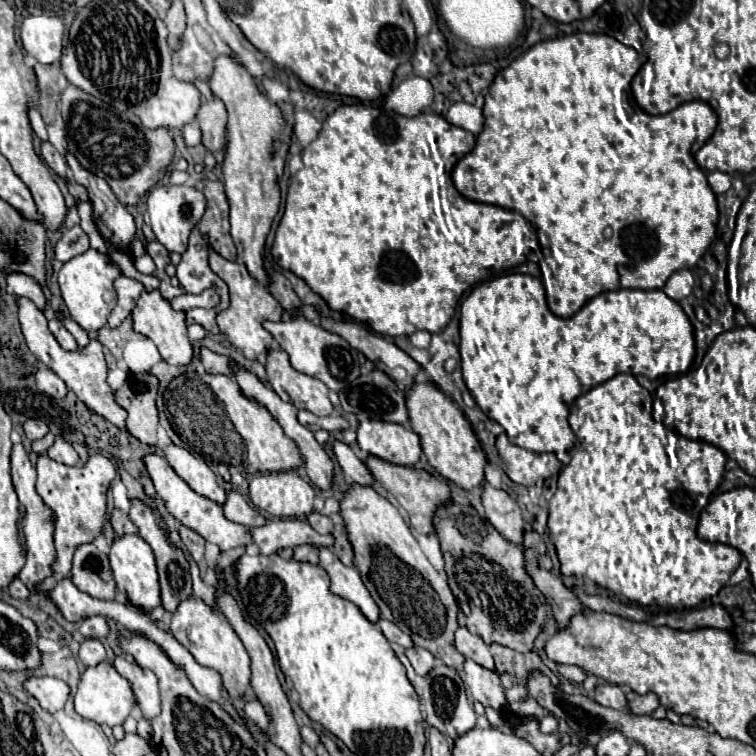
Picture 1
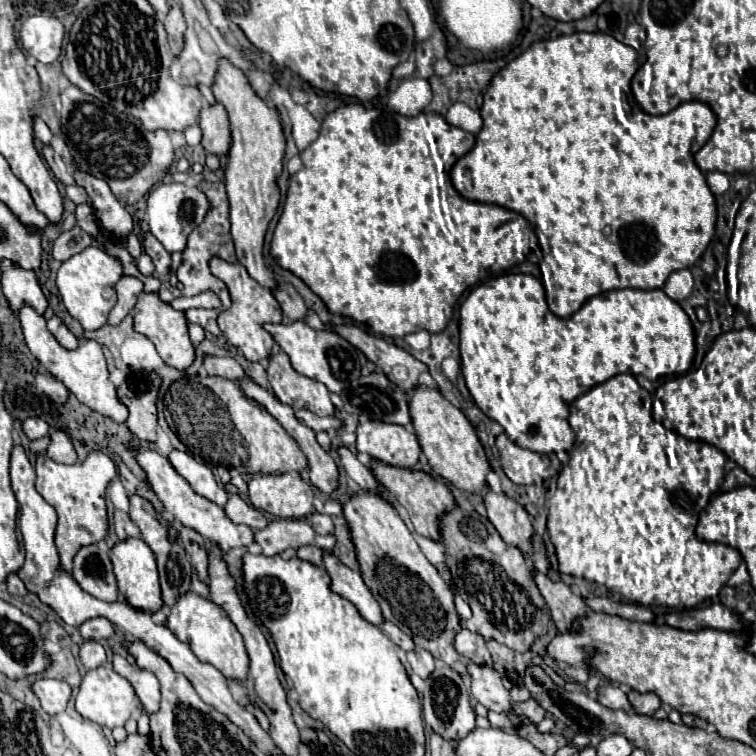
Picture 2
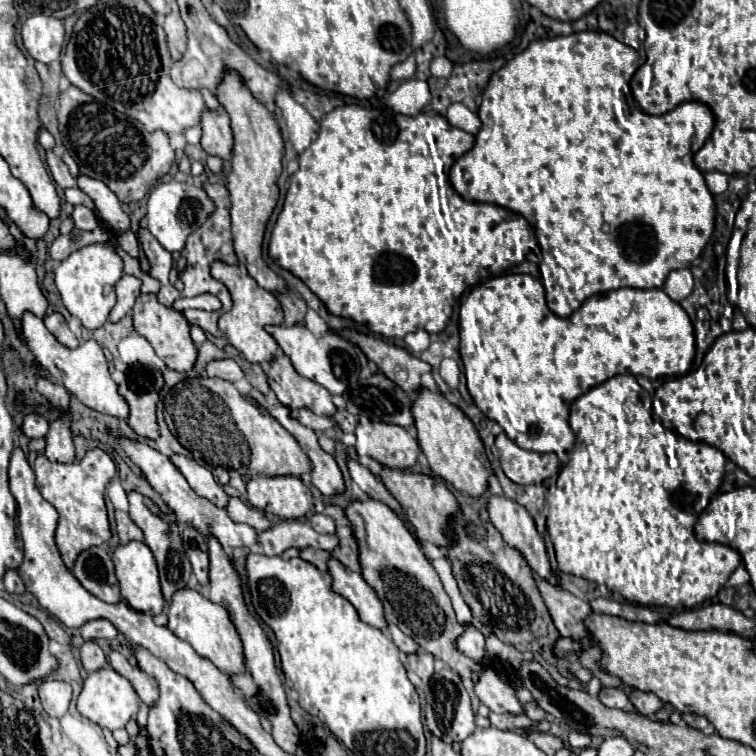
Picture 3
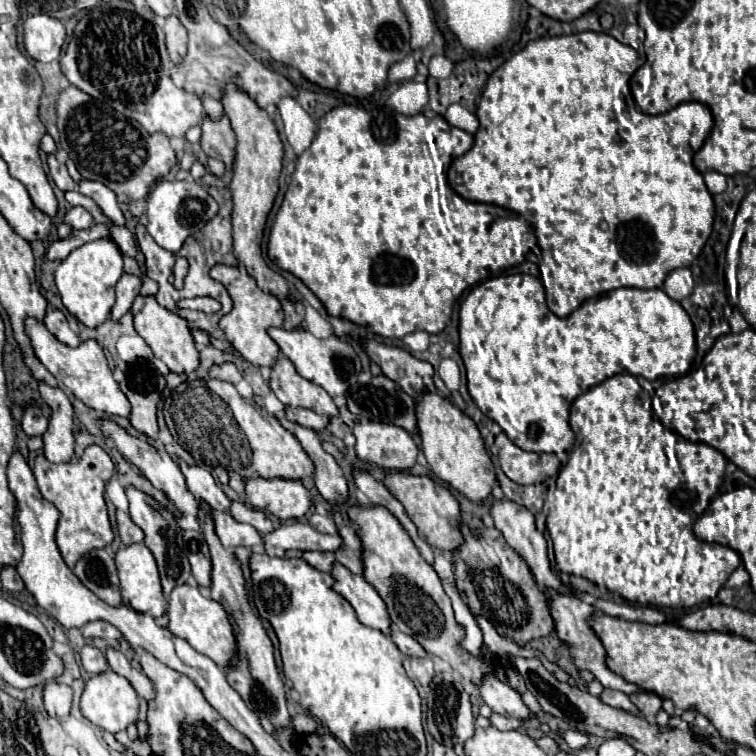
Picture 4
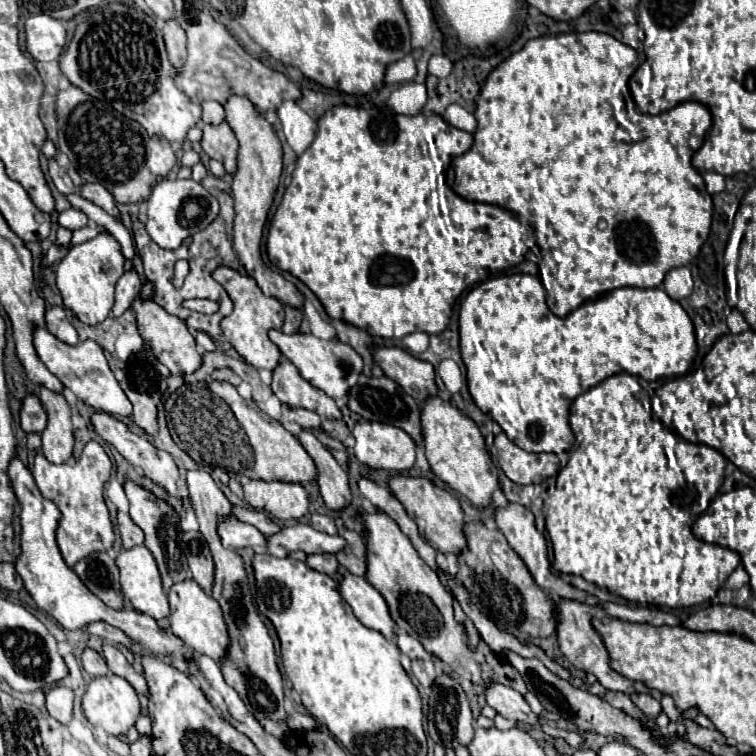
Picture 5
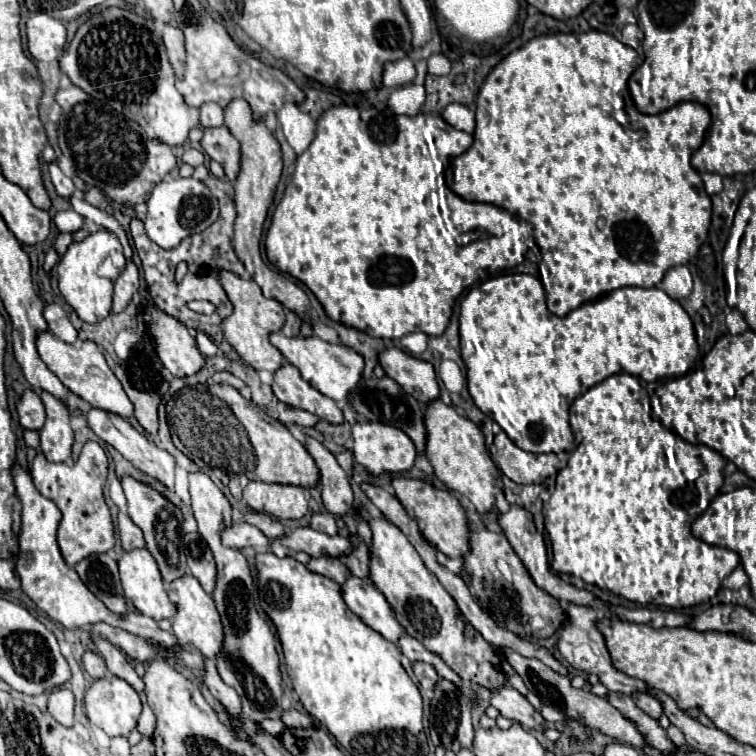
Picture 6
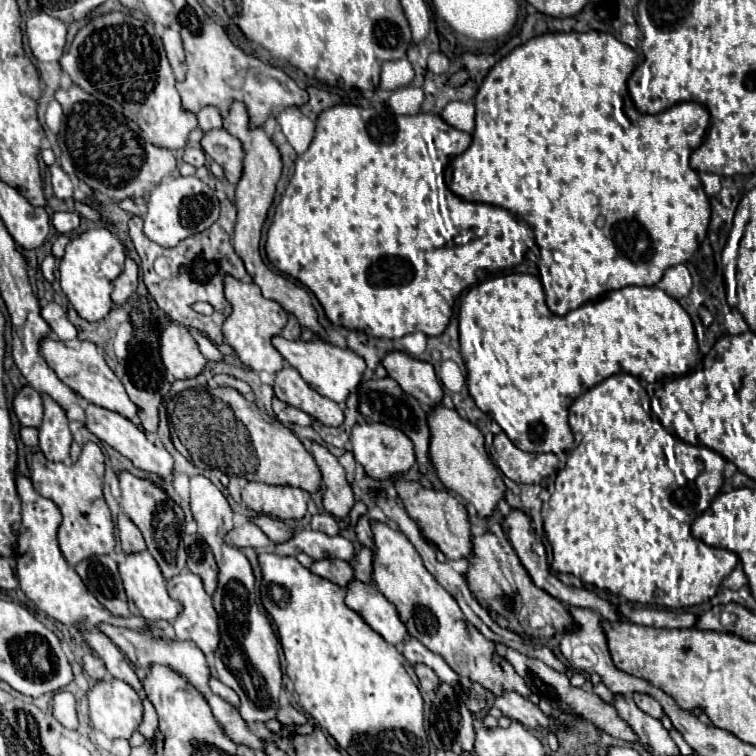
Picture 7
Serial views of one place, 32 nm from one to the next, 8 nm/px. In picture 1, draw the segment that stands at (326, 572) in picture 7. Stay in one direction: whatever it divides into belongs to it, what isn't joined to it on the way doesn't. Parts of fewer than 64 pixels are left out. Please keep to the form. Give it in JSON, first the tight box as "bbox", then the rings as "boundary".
{"bbox":[294,544,320,564],"boundary":[[[312,544],[298,546],[298,548],[294,550],[294,558],[296,558],[296,560],[300,560],[300,562],[320,564],[320,558],[318,558],[318,552],[316,552],[316,546],[312,546]]]}

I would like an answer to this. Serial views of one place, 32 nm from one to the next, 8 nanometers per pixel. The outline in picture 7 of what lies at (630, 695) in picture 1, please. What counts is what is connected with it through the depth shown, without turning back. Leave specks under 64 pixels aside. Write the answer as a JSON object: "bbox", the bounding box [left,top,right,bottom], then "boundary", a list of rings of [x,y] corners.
{"bbox":[634,694,664,718],"boundary":[[[634,694],[634,702],[636,702],[636,706],[642,710],[642,712],[646,712],[646,714],[650,714],[652,718],[662,718],[664,716],[664,710],[662,710],[662,706],[660,706],[660,702],[656,702],[652,696],[648,696],[648,694]]]}

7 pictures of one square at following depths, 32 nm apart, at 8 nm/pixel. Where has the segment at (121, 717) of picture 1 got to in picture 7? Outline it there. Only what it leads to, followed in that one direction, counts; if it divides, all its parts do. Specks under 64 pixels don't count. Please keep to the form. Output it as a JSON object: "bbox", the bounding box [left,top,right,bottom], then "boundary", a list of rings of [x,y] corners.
{"bbox":[88,678,144,740],"boundary":[[[104,678],[104,680],[96,682],[96,686],[88,692],[88,708],[90,708],[92,726],[96,730],[100,730],[104,736],[108,736],[110,740],[114,740],[114,738],[128,740],[142,724],[144,708],[142,708],[140,696],[136,694],[136,690],[132,686],[128,686],[116,678]]]}

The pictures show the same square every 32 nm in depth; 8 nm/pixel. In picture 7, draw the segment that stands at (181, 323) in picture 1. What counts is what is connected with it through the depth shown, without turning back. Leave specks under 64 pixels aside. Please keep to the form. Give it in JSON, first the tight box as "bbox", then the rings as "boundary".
{"bbox":[160,320,208,380],"boundary":[[[172,320],[160,332],[160,354],[166,370],[176,380],[198,376],[208,362],[190,332]]]}

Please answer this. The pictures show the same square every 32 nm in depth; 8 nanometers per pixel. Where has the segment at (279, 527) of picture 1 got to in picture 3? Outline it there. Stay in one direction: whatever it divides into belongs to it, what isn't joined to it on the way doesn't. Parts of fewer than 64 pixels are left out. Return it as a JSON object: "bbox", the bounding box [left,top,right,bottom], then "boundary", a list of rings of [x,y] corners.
{"bbox":[260,520,338,556],"boundary":[[[288,520],[278,522],[270,530],[260,534],[260,544],[264,546],[266,556],[282,556],[288,548],[320,548],[334,550],[338,546],[338,536],[318,534],[308,522]]]}

